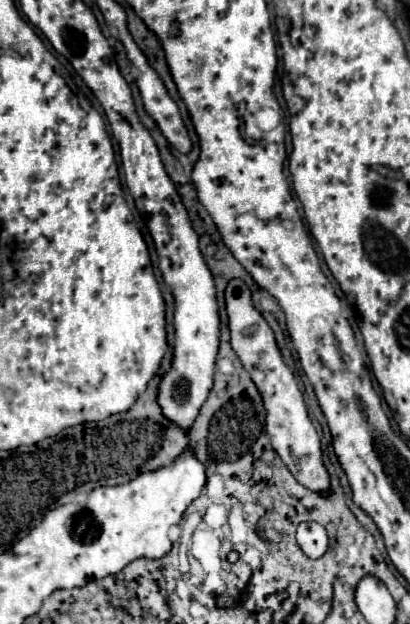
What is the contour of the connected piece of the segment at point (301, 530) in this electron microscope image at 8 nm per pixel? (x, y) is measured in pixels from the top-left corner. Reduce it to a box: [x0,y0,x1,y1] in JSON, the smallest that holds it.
[297,522,327,558]

